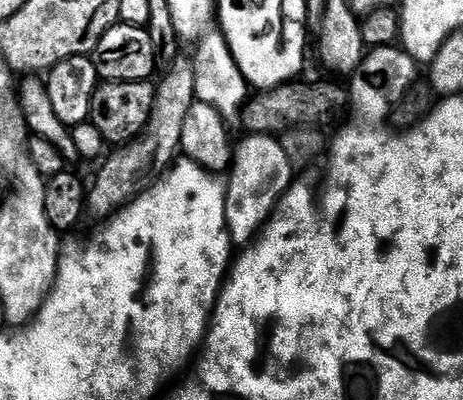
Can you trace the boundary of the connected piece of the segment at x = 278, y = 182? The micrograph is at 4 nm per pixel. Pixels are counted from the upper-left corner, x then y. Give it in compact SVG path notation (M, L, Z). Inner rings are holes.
M252 133L247 137L242 144L234 147L234 162L230 164L226 189L226 227L230 230L230 241L235 248L245 243L253 244L259 238L260 232L271 222L276 208L283 202L296 175L275 136Z

